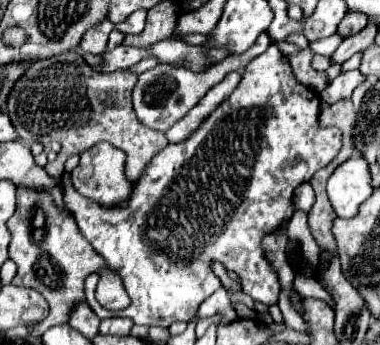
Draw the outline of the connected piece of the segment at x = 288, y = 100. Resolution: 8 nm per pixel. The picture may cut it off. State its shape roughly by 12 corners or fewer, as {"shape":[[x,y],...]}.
{"shape":[[276,42],[82,236],[170,326],[220,288],[274,304],[260,240],[340,152]]}

